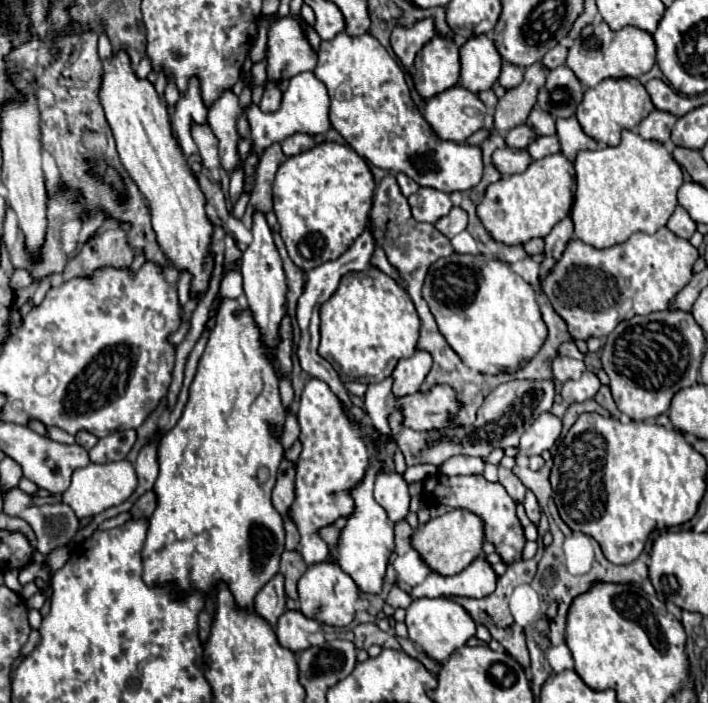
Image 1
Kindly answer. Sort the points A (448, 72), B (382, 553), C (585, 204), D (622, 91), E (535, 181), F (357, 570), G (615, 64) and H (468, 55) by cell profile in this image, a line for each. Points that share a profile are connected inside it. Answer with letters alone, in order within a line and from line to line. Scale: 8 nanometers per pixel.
A
B F
C
D
E
G
H

